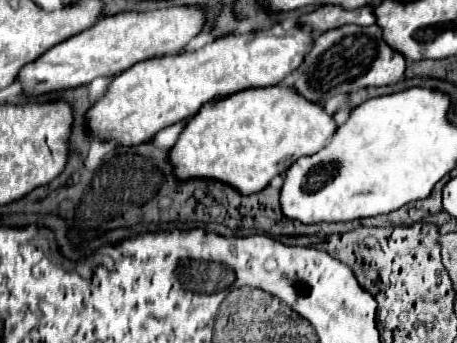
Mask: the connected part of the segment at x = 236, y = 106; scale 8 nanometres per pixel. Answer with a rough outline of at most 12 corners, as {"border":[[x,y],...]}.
{"border":[[290,86],[200,108],[174,176],[248,196],[336,124]]}

